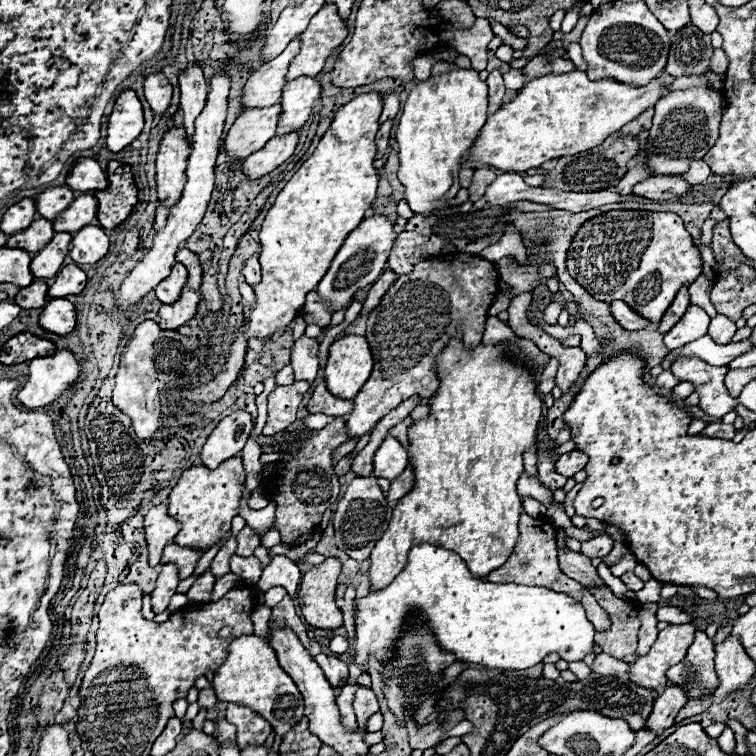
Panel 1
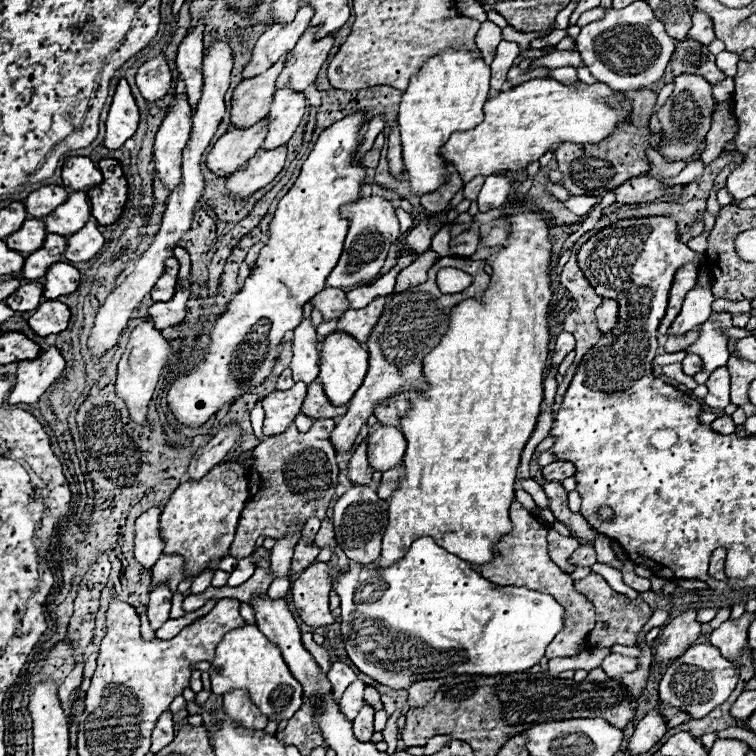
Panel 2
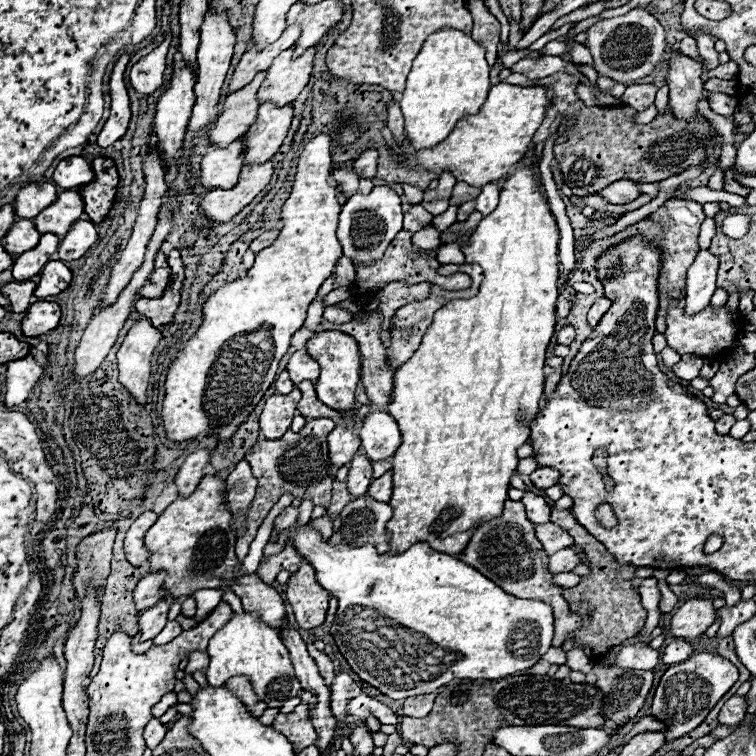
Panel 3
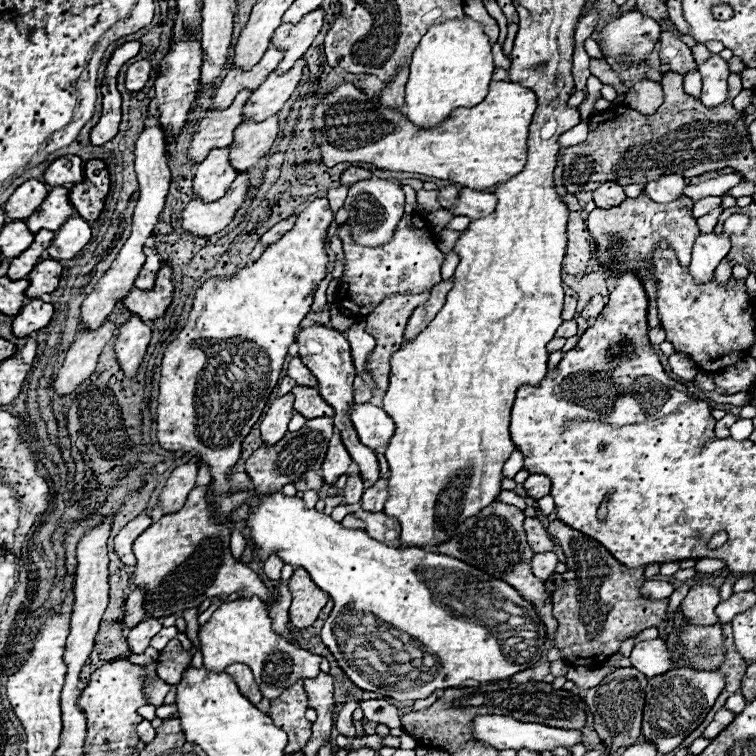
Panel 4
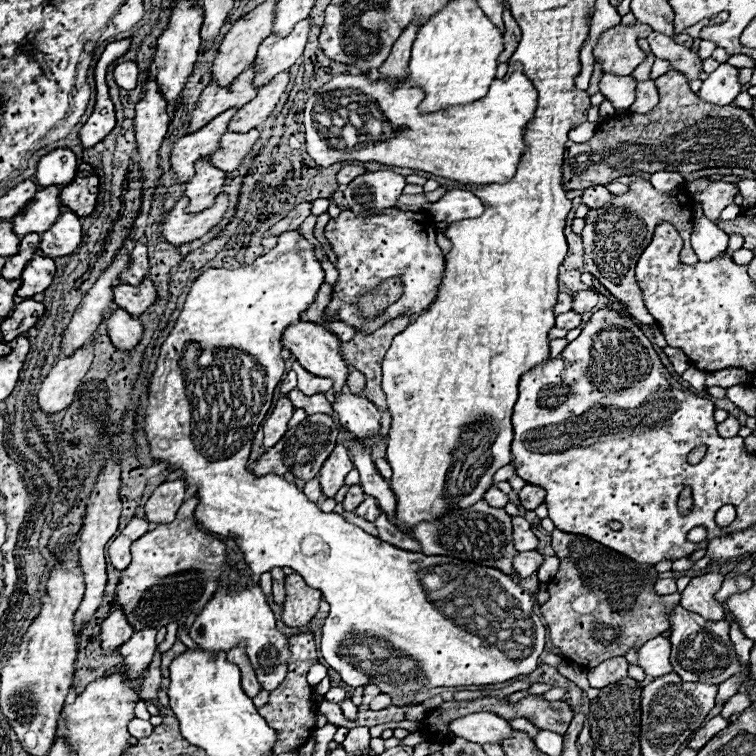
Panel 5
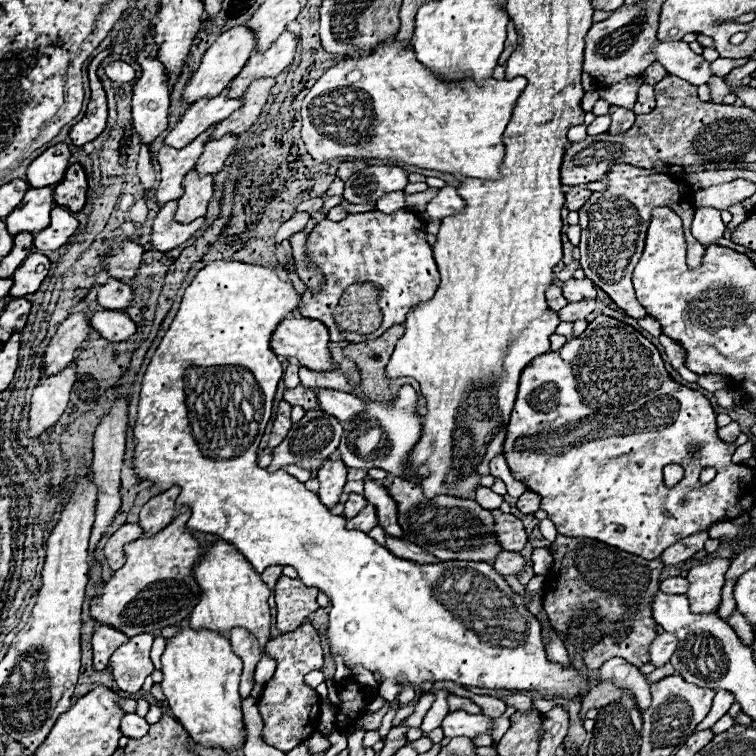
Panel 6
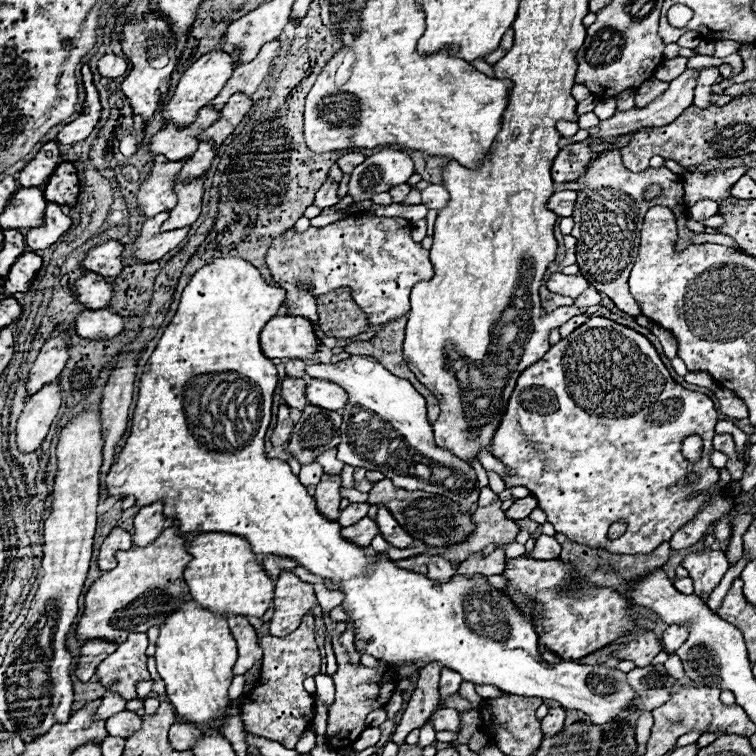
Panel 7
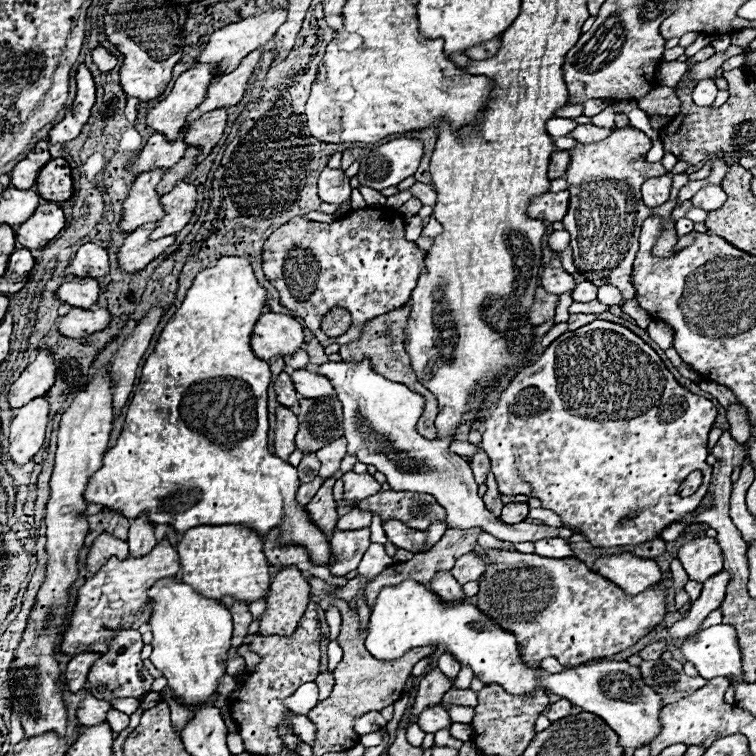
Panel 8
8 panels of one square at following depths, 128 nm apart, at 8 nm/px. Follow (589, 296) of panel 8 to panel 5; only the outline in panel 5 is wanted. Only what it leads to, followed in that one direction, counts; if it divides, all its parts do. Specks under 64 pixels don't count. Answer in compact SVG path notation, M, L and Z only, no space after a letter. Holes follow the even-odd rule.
M574 310L566 312L566 314L560 314L556 316L556 326L558 328L564 328L564 330L572 330L572 328L578 328L580 326L580 314L576 314Z

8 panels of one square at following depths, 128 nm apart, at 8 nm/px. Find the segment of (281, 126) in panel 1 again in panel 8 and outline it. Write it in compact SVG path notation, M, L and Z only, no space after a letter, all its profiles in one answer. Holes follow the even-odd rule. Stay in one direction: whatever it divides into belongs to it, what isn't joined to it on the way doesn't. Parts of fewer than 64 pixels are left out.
M188 146L188 152L184 154L184 158L182 158L178 164L174 164L172 168L166 170L164 180L158 184L156 192L160 192L160 194L170 192L170 190L176 186L176 182L186 180L186 176L192 174L194 168L196 168L196 156L198 156L198 154L200 154L200 148L196 148L196 146Z

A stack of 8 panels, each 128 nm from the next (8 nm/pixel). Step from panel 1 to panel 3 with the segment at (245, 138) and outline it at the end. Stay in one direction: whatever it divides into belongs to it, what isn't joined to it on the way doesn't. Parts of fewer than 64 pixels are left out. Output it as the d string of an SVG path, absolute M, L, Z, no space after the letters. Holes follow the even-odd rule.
M238 138L234 144L226 148L216 148L208 152L200 166L202 166L202 176L200 184L204 188L230 188L236 184L240 176L240 168L244 166L244 138Z

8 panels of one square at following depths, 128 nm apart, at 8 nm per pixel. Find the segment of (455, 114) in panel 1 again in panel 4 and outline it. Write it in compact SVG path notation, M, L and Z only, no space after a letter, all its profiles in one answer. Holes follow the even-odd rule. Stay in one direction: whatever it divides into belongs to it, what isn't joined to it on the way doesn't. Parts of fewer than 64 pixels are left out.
M472 18L432 26L414 50L406 84L406 118L418 128L440 126L456 108L472 108L488 94L494 64L488 36Z

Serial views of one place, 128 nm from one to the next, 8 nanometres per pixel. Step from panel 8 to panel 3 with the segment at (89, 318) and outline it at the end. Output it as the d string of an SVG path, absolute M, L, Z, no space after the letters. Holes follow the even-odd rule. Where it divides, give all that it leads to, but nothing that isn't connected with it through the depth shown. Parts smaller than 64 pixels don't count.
M140 320L128 330L128 336L118 350L118 382L130 392L138 406L146 404L152 356L160 340L162 332L148 320Z

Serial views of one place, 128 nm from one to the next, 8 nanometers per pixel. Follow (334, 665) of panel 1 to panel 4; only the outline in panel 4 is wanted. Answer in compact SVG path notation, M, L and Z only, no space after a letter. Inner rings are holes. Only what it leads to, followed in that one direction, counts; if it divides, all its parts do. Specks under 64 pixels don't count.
M346 696L346 702L340 706L338 710L338 718L336 718L336 728L340 734L348 736L348 738L356 738L356 730L352 726L352 712L358 708L358 700L354 696Z

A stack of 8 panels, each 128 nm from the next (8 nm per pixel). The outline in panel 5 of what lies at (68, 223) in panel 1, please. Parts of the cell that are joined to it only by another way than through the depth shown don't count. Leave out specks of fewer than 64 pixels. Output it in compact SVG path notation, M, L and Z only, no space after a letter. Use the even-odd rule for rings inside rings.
M48 186L40 192L36 192L34 200L20 212L20 216L14 216L12 222L16 224L16 234L26 236L28 232L46 232L56 224L58 216L64 212L60 204L60 188Z

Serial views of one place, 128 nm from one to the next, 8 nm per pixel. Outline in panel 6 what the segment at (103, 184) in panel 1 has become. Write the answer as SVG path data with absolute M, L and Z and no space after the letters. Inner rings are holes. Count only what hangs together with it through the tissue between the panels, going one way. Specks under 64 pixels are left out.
M56 144L52 148L48 148L44 154L40 154L30 166L28 166L28 184L30 188L34 188L36 184L42 184L42 186L56 186L68 166L70 166L70 150L66 144Z

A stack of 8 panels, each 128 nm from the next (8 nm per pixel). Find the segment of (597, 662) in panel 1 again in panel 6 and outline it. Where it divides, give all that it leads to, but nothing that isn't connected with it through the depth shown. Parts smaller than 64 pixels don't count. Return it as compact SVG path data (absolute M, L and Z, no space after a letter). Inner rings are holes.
M664 632L664 634L658 634L656 640L650 644L650 664L656 666L656 668L662 668L664 664L670 662L670 656L672 652L676 650L676 636Z

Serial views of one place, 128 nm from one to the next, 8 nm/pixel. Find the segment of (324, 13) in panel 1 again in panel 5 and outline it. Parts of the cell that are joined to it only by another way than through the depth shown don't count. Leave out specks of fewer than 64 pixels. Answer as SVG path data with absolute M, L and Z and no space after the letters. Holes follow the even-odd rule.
M282 72L280 76L276 76L272 82L264 84L258 92L258 96L254 100L250 100L248 104L244 104L236 116L232 116L228 130L230 132L248 132L256 126L260 126L276 108L280 96L286 92L286 86L290 84L290 74Z

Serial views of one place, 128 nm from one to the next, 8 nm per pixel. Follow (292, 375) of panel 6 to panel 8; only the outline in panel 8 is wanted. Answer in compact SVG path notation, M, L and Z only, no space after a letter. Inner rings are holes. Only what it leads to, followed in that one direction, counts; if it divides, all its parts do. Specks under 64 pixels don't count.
M302 350L302 352L298 352L298 354L286 356L284 362L286 362L286 366L292 368L292 370L304 370L306 364L308 364L308 354Z

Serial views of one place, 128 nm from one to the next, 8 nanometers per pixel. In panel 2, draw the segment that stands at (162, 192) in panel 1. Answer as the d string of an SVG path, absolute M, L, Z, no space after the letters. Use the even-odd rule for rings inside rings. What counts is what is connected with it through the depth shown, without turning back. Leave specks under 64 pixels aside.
M182 94L166 110L166 118L156 134L154 142L154 166L166 190L174 190L182 180L182 150L190 138L190 118L192 110Z

